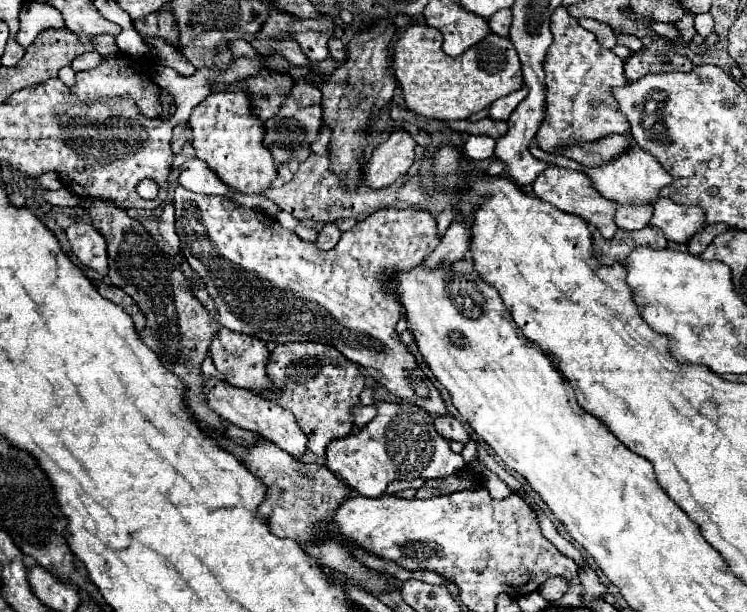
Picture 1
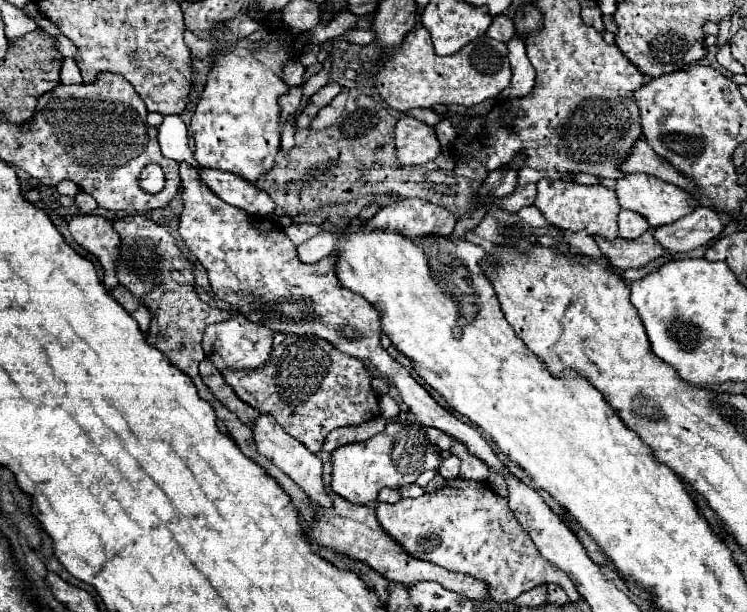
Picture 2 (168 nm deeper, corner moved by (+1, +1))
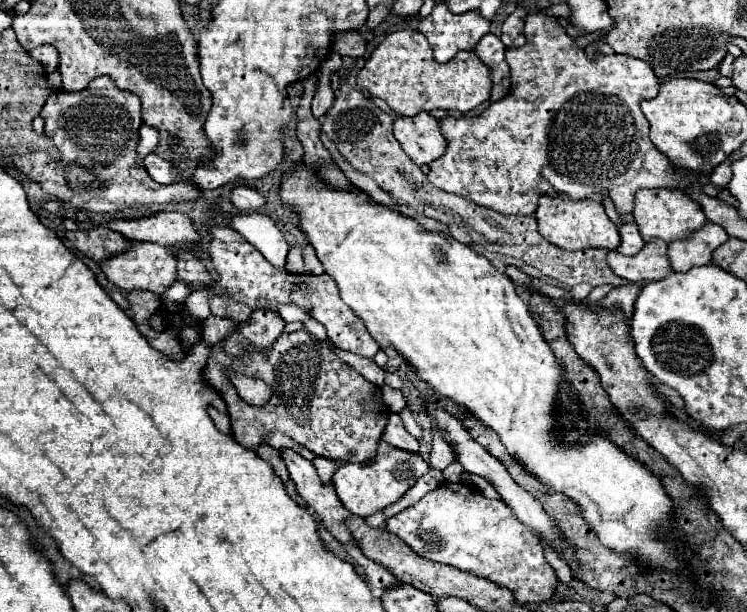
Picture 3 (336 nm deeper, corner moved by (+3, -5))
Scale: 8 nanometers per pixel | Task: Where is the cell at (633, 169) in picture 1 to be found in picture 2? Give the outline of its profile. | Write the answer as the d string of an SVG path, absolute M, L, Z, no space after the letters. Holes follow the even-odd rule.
M633 173L633 175L625 175L621 179L615 181L615 193L617 193L617 201L619 201L619 207L621 209L629 209L629 211L635 211L639 215L643 215L651 229L659 227L659 225L667 225L667 223L673 223L677 219L681 219L683 215L691 213L697 203L691 201L691 195L673 185L673 183L667 183L663 179L657 179L657 177L651 177L651 175L645 175L645 173Z

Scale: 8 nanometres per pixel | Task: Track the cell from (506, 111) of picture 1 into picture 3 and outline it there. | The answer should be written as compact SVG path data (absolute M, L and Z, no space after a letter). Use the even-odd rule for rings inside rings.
M521 7L515 9L503 23L503 33L501 41L505 47L521 47L525 43L525 33L523 33L523 23L525 23L525 11Z

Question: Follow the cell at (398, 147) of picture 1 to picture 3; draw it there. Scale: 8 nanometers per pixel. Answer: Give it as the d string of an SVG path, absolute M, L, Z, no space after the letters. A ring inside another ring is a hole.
M419 111L415 117L397 117L393 123L393 133L403 151L417 165L439 159L447 147L439 119L435 119L427 111Z

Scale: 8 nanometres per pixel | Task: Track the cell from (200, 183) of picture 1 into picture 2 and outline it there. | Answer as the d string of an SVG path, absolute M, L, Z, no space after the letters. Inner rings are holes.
M199 167L197 171L199 171L201 183L205 183L225 203L245 209L247 213L259 215L259 217L267 217L275 213L277 205L271 201L271 197L265 191L257 189L253 183L243 181L233 173L225 173L219 169Z

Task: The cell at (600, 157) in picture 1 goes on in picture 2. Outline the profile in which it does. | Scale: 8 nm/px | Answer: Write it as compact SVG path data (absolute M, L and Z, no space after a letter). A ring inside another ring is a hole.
M637 139L633 143L633 149L623 159L623 163L619 165L619 171L623 175L627 175L627 173L649 173L649 175L665 179L665 181L697 195L695 185L689 179L685 179L681 173L677 173L665 159L661 159L657 153L653 153L653 149L649 149L645 139Z

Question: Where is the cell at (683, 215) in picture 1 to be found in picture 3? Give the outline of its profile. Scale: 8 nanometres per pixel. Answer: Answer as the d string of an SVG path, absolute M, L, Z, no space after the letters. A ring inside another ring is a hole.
M707 223L703 231L695 233L691 239L685 239L683 243L671 243L669 245L669 261L673 271L689 271L693 267L709 265L713 251L723 245L729 239L729 235L723 231L723 227L715 223Z

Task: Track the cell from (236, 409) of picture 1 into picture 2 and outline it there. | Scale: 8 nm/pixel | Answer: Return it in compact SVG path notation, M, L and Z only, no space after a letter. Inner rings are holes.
M259 413L257 419L253 419L249 427L253 429L257 451L263 457L267 457L269 461L273 461L285 475L289 475L309 495L309 499L313 499L315 503L319 503L323 507L329 507L331 505L331 499L329 499L329 495L327 495L327 491L323 487L323 481L321 481L321 461L319 461L319 457L315 453L311 453L295 437L287 435L287 431L269 413Z

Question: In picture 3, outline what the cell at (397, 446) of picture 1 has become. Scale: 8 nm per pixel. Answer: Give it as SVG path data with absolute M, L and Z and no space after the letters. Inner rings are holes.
M381 441L379 451L371 463L343 463L333 473L333 485L341 499L341 503L359 517L369 517L387 505L399 501L413 485L415 481L429 471L429 465L415 453L395 449L389 443Z

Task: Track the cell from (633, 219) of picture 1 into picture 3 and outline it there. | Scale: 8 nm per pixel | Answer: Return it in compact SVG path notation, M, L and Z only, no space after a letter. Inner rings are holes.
M625 223L619 231L621 231L621 245L617 247L619 253L635 255L635 253L639 253L643 249L645 241L643 241L643 237L639 233L639 227L635 223Z

